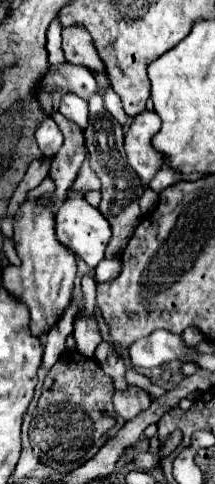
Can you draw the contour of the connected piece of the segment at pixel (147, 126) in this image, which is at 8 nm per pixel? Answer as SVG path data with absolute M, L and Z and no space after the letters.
M145 110L133 118L131 126L125 132L127 162L145 184L149 184L155 172L163 166L163 156L151 146L151 138L157 134L159 126L159 116Z

